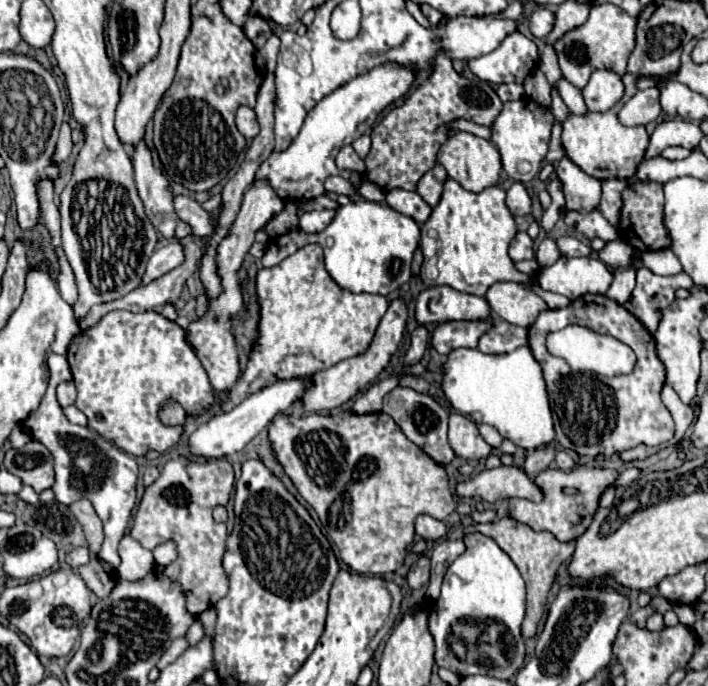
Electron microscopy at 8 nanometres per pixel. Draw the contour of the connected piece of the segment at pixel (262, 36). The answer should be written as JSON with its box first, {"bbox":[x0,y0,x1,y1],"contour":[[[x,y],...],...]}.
{"bbox":[243,16,272,49],"contour":[[[250,16],[244,24],[243,30],[258,49],[266,43],[272,34],[268,21],[259,16]]]}

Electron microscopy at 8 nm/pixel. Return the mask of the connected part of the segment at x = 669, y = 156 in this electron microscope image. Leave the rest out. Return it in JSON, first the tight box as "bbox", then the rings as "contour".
{"bbox":[662,146,690,160],"contour":[[[672,146],[672,148],[666,148],[666,150],[662,152],[662,156],[664,156],[666,160],[684,160],[684,158],[688,158],[688,154],[690,154],[690,150],[680,148],[680,146]]]}

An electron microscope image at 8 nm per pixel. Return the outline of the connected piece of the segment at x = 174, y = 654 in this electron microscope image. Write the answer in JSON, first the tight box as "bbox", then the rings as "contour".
{"bbox":[158,638,190,670],"contour":[[[176,638],[176,642],[172,642],[172,646],[162,654],[162,658],[158,660],[158,670],[162,670],[162,668],[166,668],[170,662],[174,662],[186,648],[188,648],[190,644],[188,644],[188,640],[186,638]]]}

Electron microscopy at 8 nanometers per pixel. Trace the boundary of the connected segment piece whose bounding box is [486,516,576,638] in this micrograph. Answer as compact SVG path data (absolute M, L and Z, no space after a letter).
M510 516L488 524L486 534L492 536L496 540L496 544L510 556L510 560L516 564L516 568L520 570L520 574L526 582L528 600L526 600L526 618L522 622L522 636L532 638L538 632L538 624L546 612L546 602L548 602L548 594L552 590L552 584L556 580L556 570L560 568L562 562L572 558L576 542L574 540L572 542L558 542L550 532L534 532L528 526L512 520Z

